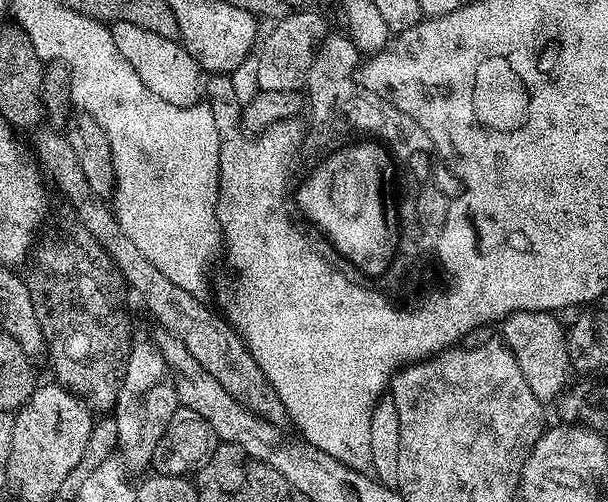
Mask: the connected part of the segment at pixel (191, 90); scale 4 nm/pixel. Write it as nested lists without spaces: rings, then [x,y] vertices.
[[[115,21],[112,22],[111,28],[115,47],[119,47],[123,59],[127,59],[131,67],[135,67],[135,75],[143,79],[143,87],[147,87],[151,95],[159,95],[159,99],[163,99],[163,103],[171,103],[171,107],[191,107],[202,100],[203,70],[195,63],[195,59],[191,59],[191,55],[181,45],[180,40],[155,35],[155,31],[147,31],[147,27],[135,27],[135,23],[125,23],[123,27],[122,21]]]

